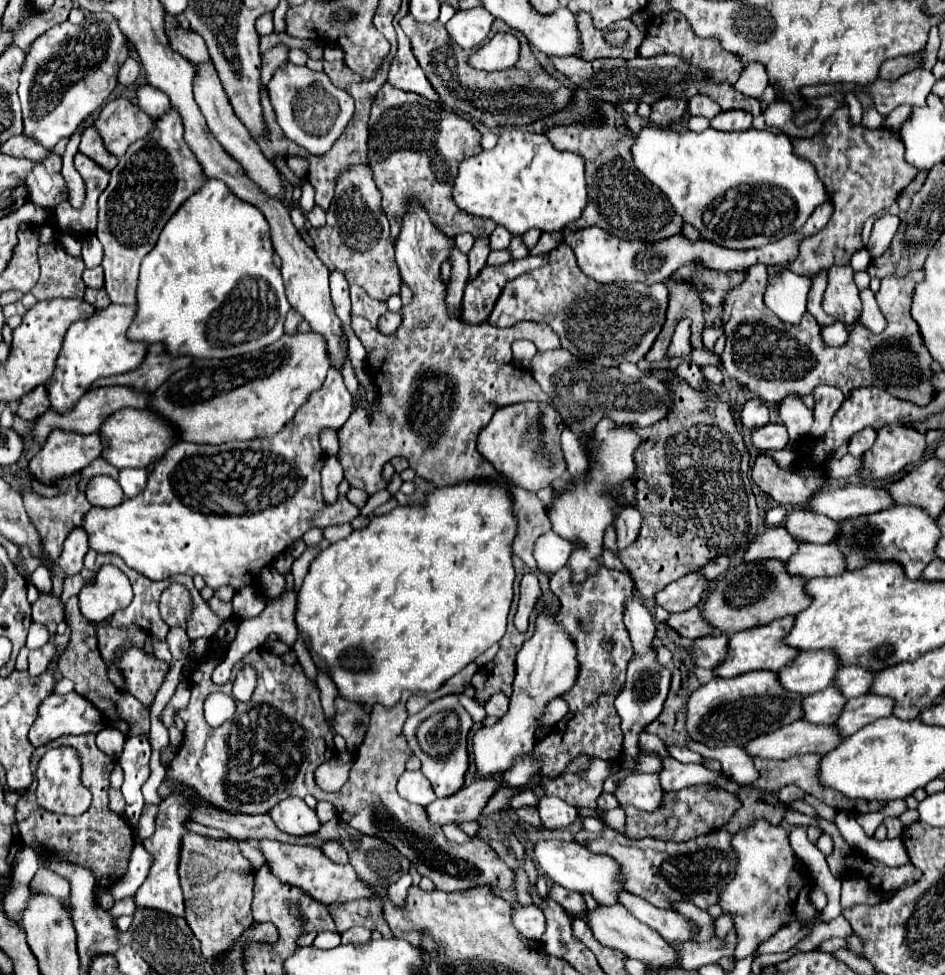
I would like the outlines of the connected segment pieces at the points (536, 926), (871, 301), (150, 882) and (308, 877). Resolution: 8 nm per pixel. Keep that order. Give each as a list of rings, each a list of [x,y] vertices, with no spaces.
[[[515,901],[511,905],[511,919],[515,929],[519,929],[519,933],[529,939],[541,939],[545,933],[545,915],[535,903],[523,905]]]
[[[873,293],[863,295],[863,313],[859,315],[859,323],[863,327],[867,327],[871,333],[881,333],[885,329],[885,325],[887,325]]]
[[[183,795],[167,797],[159,803],[157,829],[155,829],[153,837],[143,841],[143,847],[151,853],[153,863],[151,863],[151,869],[149,869],[145,883],[135,893],[137,909],[139,907],[141,909],[157,909],[157,911],[165,911],[165,913],[171,913],[171,915],[177,915],[177,917],[183,915],[183,895],[181,895],[181,887],[179,887],[177,867],[179,867],[181,837],[183,837],[183,833],[187,833],[185,821],[189,821],[189,803],[191,801],[185,799]]]
[[[267,839],[267,841],[259,841],[259,849],[261,849],[263,857],[267,859],[271,873],[277,879],[281,879],[287,885],[305,889],[305,893],[309,897],[313,897],[315,901],[319,899],[319,903],[323,903],[323,905],[347,903],[347,901],[371,897],[371,889],[367,889],[367,885],[363,885],[363,881],[359,881],[359,877],[355,877],[355,869],[351,869],[351,865],[331,863],[319,847],[285,845],[285,843]]]

